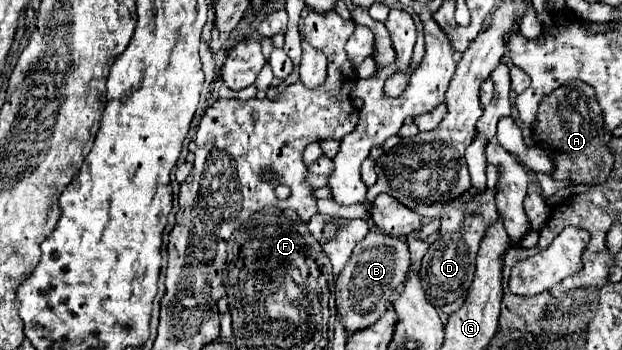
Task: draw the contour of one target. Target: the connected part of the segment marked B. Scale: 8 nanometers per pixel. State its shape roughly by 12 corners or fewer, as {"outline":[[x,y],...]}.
{"outline":[[378,229],[338,279],[346,333],[372,325],[410,265],[408,243]]}

